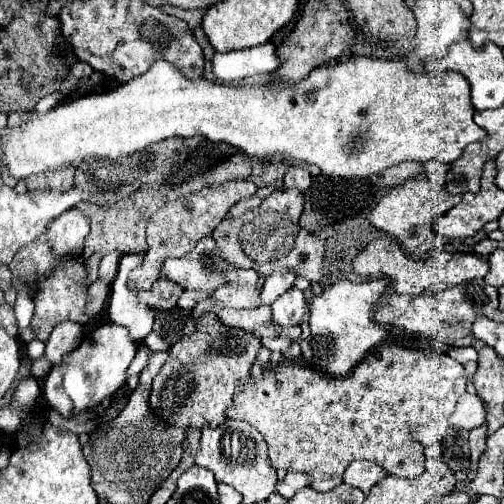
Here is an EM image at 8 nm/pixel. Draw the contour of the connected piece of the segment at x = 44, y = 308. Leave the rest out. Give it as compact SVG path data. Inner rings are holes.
M70 256L68 260L60 262L52 274L48 274L48 278L40 278L38 282L38 292L34 296L34 304L36 304L36 312L34 312L34 318L32 318L32 328L36 332L36 338L46 342L52 328L58 324L58 322L64 322L64 320L72 320L72 322L78 322L78 324L86 324L90 320L90 316L84 312L84 306L86 306L86 272L84 272L84 264L78 262L76 256Z

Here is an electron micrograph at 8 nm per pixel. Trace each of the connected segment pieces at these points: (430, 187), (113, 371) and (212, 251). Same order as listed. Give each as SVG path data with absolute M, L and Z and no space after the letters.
M410 178L382 196L382 200L370 212L370 222L378 230L392 234L412 256L420 258L434 246L436 238L434 220L452 206L456 206L460 200L462 200L460 194L448 194L442 186L438 186L428 178Z
M104 322L90 336L86 336L76 350L68 352L58 366L52 366L44 382L44 396L64 418L72 418L112 396L126 382L126 370L134 356L136 342L132 342L128 330L124 330L124 326L116 326L114 322Z
M206 236L202 238L196 248L182 256L182 258L168 258L162 266L162 274L180 284L184 290L216 290L218 286L224 286L224 284L238 284L238 286L258 286L258 272L254 272L252 268L244 270L244 268L236 268L232 264L228 264L218 248L216 248L216 242L212 240L212 236Z

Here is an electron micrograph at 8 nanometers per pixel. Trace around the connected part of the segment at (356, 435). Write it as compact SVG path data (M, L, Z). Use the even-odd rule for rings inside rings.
M382 344L378 348L374 348L372 352L368 352L364 356L364 362L360 362L360 366L356 366L348 376L342 376L342 378L334 378L334 376L326 376L326 374L320 374L308 366L302 366L302 364L292 364L292 362L284 362L280 364L278 368L270 368L270 370L264 370L264 376L260 380L250 380L248 386L246 386L246 394L242 396L242 400L236 400L234 396L234 402L232 406L228 408L228 418L240 418L244 422L248 422L250 426L254 426L266 440L268 444L268 458L272 462L274 468L278 470L292 470L292 472L308 472L312 476L312 482L310 486L318 492L328 492L332 490L334 486L340 486L342 484L342 474L346 470L346 466L354 460L370 460L370 462L376 462L380 464L388 474L392 476L398 476L398 478L416 478L424 472L424 448L420 442L414 442L412 438L412 430L416 430L418 426L422 424L428 424L432 420L434 414L438 414L444 406L444 400L446 396L454 390L454 382L458 376L464 374L464 368L462 364L458 364L456 360L452 360L448 354L442 354L438 350L412 350L412 348L398 348L398 346L388 346L388 344Z

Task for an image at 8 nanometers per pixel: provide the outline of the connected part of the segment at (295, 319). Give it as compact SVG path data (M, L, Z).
M290 288L282 296L278 296L272 302L272 320L280 326L294 326L304 320L304 314L308 312L308 302L302 290Z

